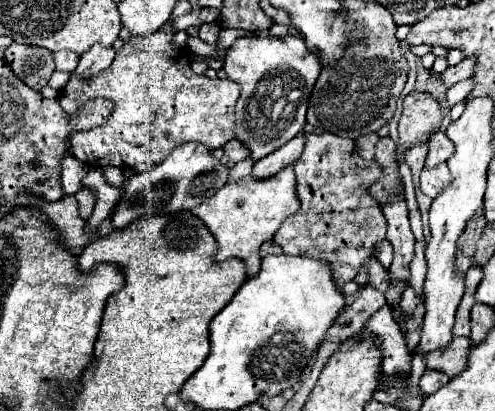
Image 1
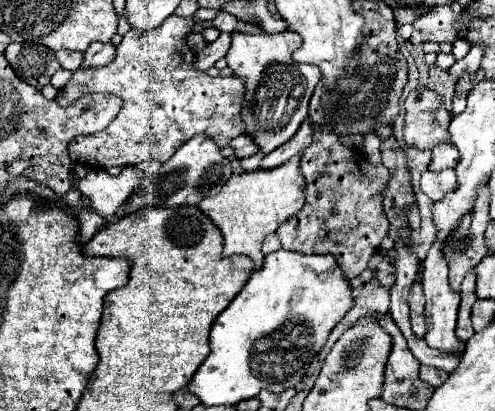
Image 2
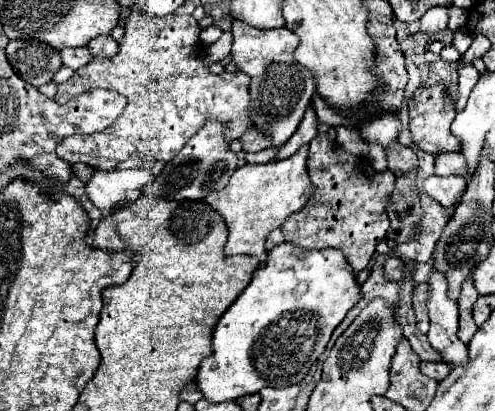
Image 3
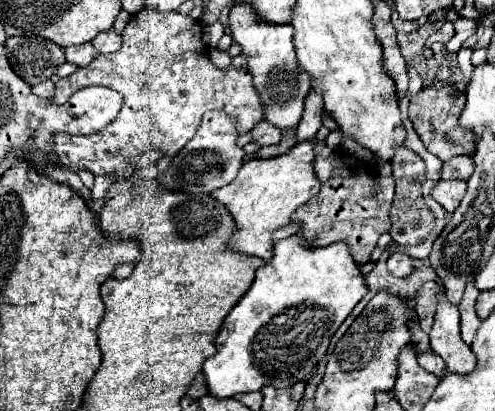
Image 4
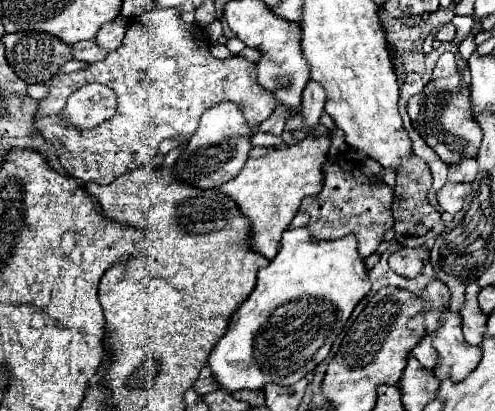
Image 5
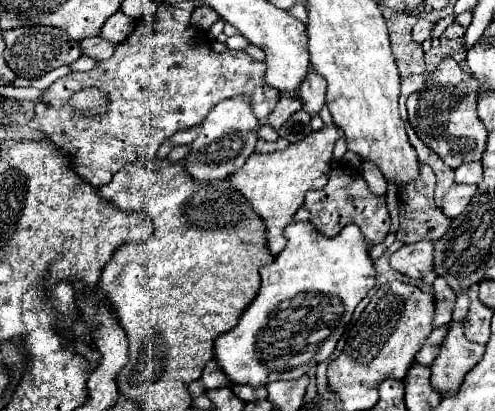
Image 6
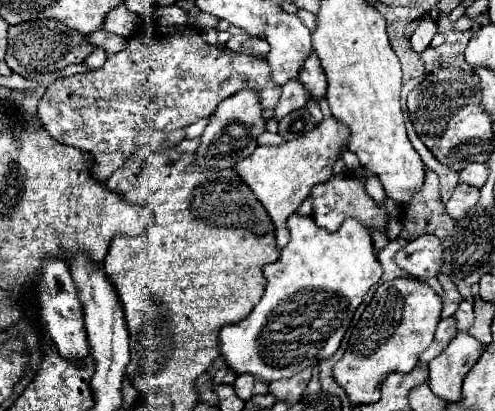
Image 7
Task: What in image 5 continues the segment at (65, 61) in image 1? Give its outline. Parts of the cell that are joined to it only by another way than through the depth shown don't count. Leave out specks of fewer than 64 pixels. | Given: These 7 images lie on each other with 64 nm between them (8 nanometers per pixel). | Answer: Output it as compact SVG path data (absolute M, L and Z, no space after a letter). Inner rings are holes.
M84 40L84 42L78 42L72 46L72 58L86 62L86 64L104 60L104 56L106 56L106 52L100 46L96 46L94 40Z

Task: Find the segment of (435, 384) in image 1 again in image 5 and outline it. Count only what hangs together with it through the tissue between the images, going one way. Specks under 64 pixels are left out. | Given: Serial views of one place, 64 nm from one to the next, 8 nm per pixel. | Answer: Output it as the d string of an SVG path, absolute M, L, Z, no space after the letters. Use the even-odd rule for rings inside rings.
M426 336L414 350L412 350L412 356L428 370L434 370L436 364L438 364L438 352L432 348L432 338Z

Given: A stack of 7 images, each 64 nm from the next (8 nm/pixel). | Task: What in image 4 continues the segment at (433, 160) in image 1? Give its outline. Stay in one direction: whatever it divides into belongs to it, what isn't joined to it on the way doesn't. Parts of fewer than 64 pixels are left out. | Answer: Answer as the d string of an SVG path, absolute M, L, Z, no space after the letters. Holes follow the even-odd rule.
M454 156L454 160L442 164L444 180L452 180L452 178L468 180L472 172L474 172L474 164L472 164L472 158L468 158L468 156Z

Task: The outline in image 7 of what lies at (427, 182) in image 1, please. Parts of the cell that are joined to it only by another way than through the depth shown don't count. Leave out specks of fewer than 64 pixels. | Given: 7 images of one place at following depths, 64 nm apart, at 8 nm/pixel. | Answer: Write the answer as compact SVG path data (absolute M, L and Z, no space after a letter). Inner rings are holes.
M458 184L446 202L446 212L454 220L460 220L460 216L464 216L472 206L476 206L476 202L478 202L478 188L468 184Z

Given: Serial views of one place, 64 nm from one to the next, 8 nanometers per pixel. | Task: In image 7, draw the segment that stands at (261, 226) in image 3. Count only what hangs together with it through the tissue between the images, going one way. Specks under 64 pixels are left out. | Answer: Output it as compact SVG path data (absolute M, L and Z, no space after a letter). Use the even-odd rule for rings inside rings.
M324 118L312 132L308 132L306 136L300 136L298 140L290 140L284 142L282 146L258 146L246 160L242 160L240 164L236 164L236 174L244 180L244 184L248 184L248 188L260 198L260 204L264 206L264 210L268 212L272 224L274 224L274 234L276 234L276 246L278 250L282 250L288 244L288 228L286 228L286 220L290 214L294 214L298 210L298 206L308 198L310 188L322 182L328 182L332 178L332 164L336 162L338 154L340 154L340 146L348 140L348 128L340 122L336 122L334 118Z

